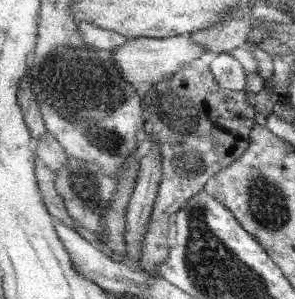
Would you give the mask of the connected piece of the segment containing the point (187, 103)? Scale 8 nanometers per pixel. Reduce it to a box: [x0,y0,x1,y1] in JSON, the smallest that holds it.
[139,59,255,276]

